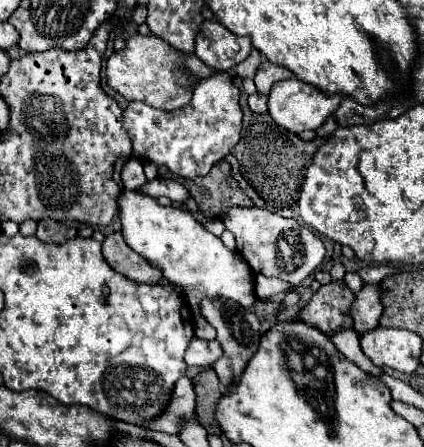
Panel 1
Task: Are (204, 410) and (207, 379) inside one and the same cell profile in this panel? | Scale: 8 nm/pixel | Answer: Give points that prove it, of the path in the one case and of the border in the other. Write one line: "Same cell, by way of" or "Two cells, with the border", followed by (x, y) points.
Same cell, by way of (209, 395)

